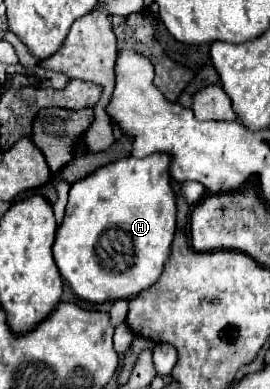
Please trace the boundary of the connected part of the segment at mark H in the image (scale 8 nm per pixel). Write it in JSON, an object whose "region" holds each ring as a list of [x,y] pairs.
{"region":[[[167,154],[121,158],[71,186],[65,216],[53,242],[53,258],[61,276],[69,282],[79,298],[95,304],[115,302],[121,298],[131,300],[135,294],[151,286],[163,272],[163,264],[171,254],[177,220],[175,192],[169,184],[169,162],[171,158]]]}

